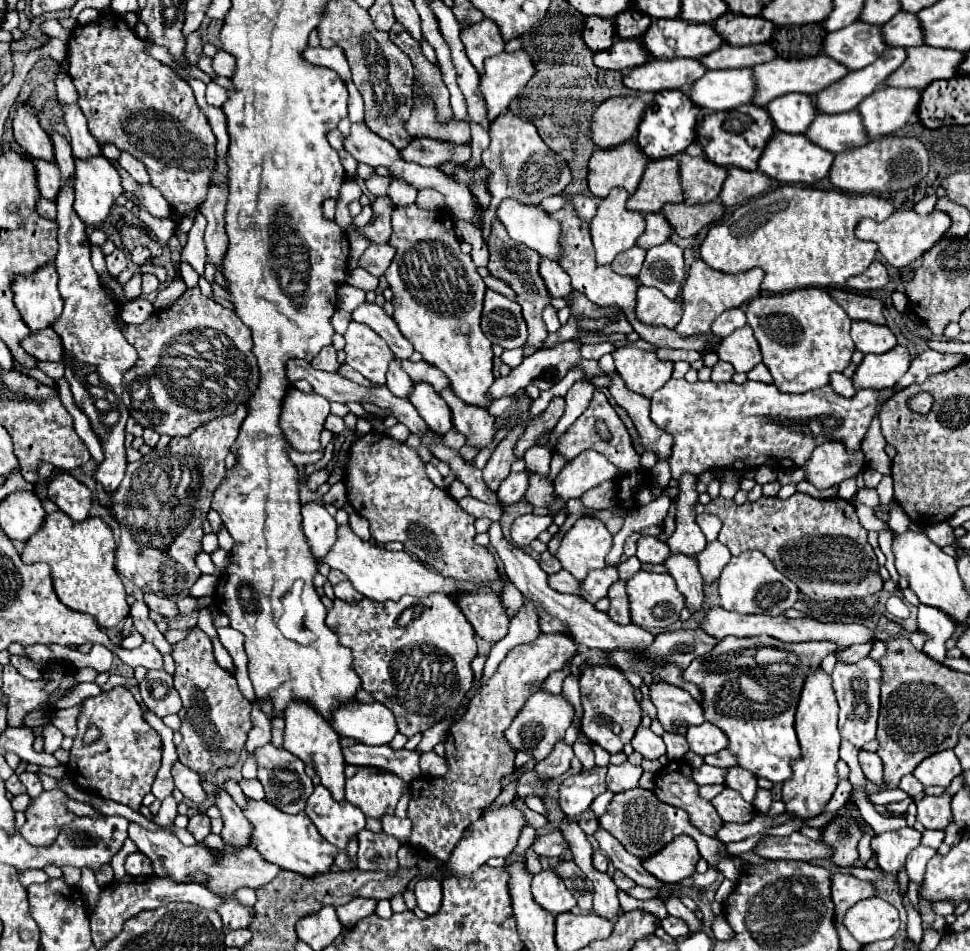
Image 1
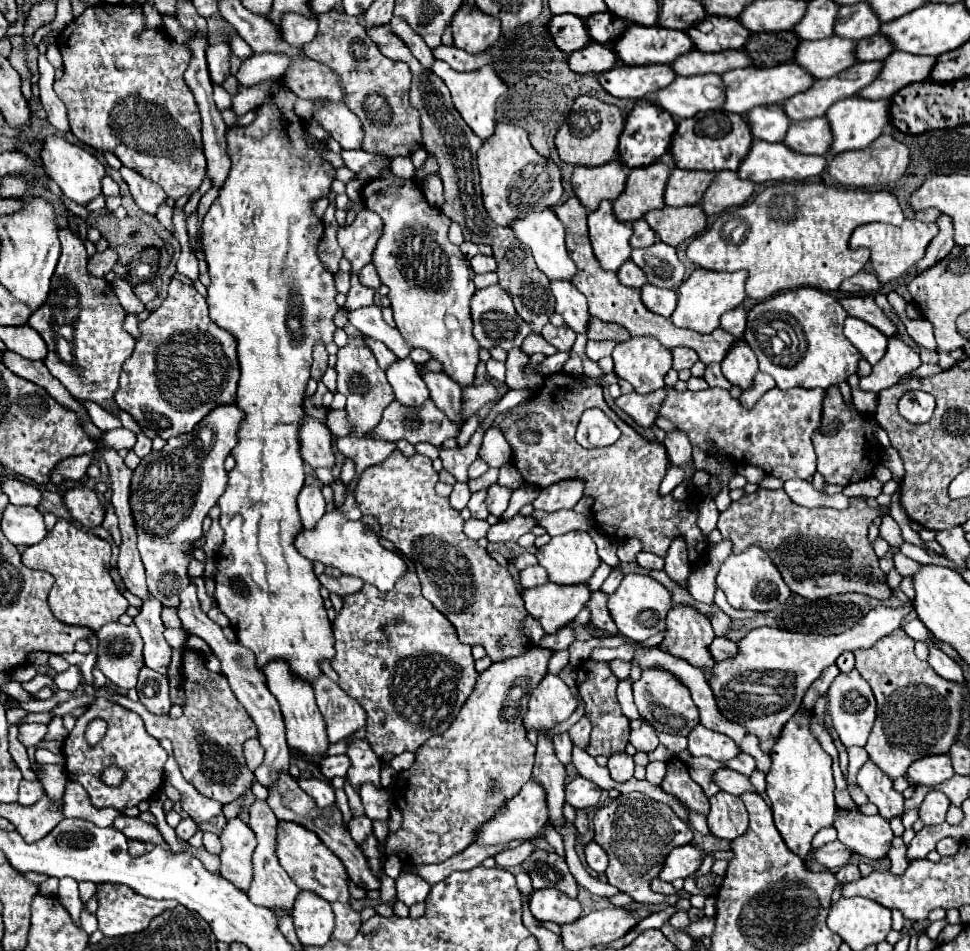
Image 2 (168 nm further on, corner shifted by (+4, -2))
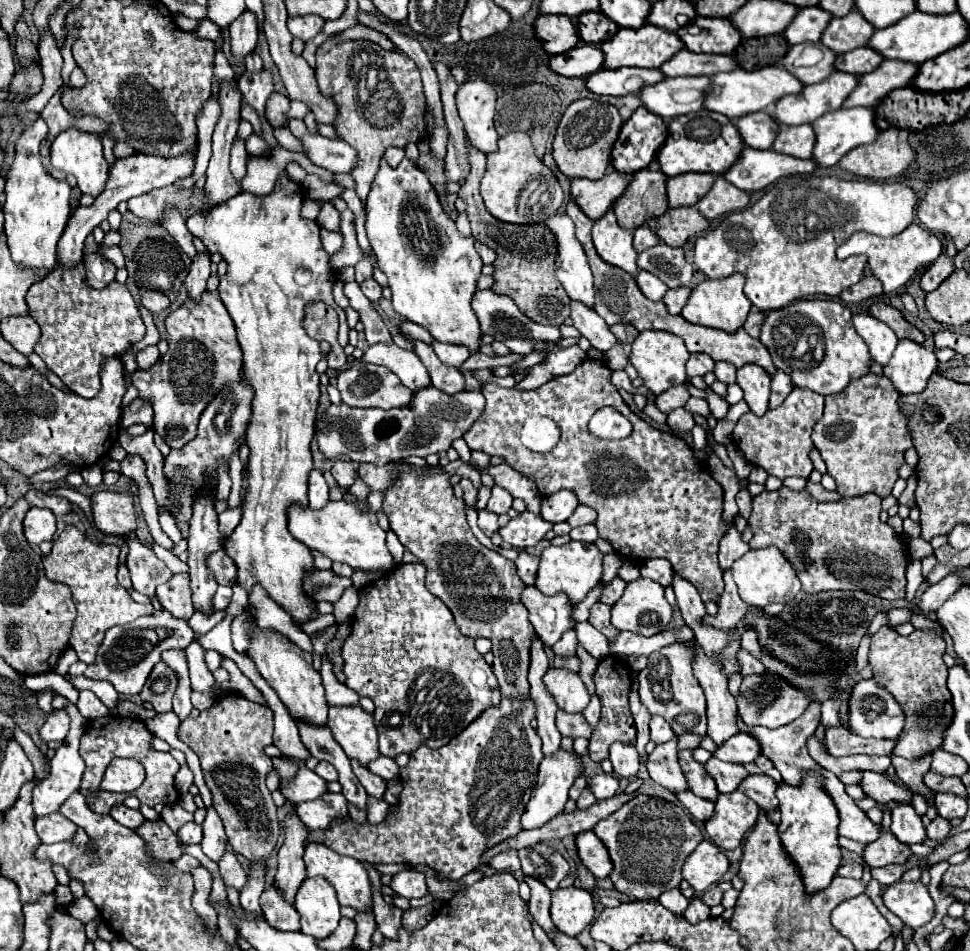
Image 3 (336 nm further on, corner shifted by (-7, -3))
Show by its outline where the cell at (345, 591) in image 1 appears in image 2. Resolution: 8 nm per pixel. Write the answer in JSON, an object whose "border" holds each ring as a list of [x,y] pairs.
{"border":[[[320,575],[320,583],[330,591],[330,593],[336,593],[340,597],[346,597],[350,593],[356,593],[362,589],[362,579],[356,579],[356,577],[348,577],[348,575],[342,575],[338,579],[334,577],[328,577],[328,575]]]}

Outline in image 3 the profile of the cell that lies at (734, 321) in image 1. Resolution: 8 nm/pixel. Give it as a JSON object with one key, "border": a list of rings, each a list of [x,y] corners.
{"border":[[[753,310],[753,312],[747,316],[747,320],[745,320],[745,326],[743,326],[745,332],[747,332],[749,336],[753,336],[753,338],[759,338],[763,320],[765,320],[765,314],[759,312],[759,310]]]}

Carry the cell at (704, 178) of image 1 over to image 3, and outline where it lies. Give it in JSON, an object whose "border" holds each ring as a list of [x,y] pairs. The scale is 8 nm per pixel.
{"border":[[[695,172],[667,178],[669,208],[697,204],[709,192],[713,182],[715,182],[713,174],[695,174]]]}

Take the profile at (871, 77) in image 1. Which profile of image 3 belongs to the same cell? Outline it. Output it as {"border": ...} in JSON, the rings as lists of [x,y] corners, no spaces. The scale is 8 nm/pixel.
{"border":[[[833,72],[829,80],[823,80],[821,84],[803,86],[801,92],[777,100],[771,116],[785,126],[811,124],[823,114],[841,108],[843,100],[853,92],[855,86],[857,86],[857,76],[845,72]]]}

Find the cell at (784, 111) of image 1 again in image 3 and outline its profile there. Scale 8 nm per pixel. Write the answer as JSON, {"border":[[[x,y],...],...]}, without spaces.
{"border":[[[753,112],[739,120],[735,120],[737,130],[741,132],[743,144],[755,150],[767,150],[771,148],[775,136],[777,136],[777,122],[767,112]]]}

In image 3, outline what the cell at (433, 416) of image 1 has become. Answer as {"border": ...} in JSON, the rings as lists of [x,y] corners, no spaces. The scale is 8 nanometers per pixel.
{"border":[[[379,342],[379,344],[369,346],[369,350],[363,354],[363,362],[381,364],[381,366],[389,368],[413,392],[417,388],[425,388],[431,384],[429,374],[425,370],[425,366],[421,364],[421,360],[413,352],[399,348],[397,344]]]}

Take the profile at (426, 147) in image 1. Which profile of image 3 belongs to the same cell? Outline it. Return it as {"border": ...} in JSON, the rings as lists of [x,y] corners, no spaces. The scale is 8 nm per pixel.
{"border":[[[291,119],[288,128],[297,140],[303,144],[303,154],[319,168],[325,168],[333,174],[351,172],[357,162],[357,154],[343,140],[323,138],[321,134],[311,134],[302,119]]]}

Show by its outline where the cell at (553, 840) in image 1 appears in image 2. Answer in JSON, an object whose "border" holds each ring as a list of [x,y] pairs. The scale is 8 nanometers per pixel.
{"border":[[[524,841],[522,845],[514,847],[514,849],[506,849],[506,851],[500,851],[494,859],[498,863],[498,867],[514,867],[514,865],[520,865],[522,861],[526,861],[538,847],[534,845],[534,841]]]}

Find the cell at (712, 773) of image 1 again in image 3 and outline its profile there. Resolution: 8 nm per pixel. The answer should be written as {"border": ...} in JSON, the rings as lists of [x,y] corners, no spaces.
{"border":[[[759,774],[759,776],[747,776],[743,780],[743,784],[739,786],[751,800],[757,802],[757,806],[761,808],[761,812],[769,814],[773,810],[777,810],[779,806],[779,800],[775,796],[775,790],[777,790],[777,782],[765,774]]]}

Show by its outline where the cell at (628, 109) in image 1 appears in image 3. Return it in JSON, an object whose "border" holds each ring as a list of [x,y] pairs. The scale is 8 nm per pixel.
{"border":[[[583,98],[569,104],[563,118],[559,120],[557,134],[553,140],[553,158],[561,174],[565,174],[567,178],[601,178],[609,168],[611,148],[617,140],[621,126],[623,120],[617,108],[611,104],[601,104],[591,98]]]}

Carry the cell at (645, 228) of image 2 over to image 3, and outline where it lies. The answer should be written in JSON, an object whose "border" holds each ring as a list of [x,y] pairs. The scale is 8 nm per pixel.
{"border":[[[639,226],[635,232],[633,232],[633,248],[637,252],[643,252],[647,248],[653,248],[659,244],[659,238],[653,230],[649,230],[647,226]]]}

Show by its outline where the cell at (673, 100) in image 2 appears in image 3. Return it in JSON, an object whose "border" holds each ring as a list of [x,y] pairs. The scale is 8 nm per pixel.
{"border":[[[707,76],[665,78],[657,84],[641,88],[637,98],[649,112],[669,122],[681,114],[699,112],[703,108],[703,98],[709,90],[709,84],[711,80]]]}

